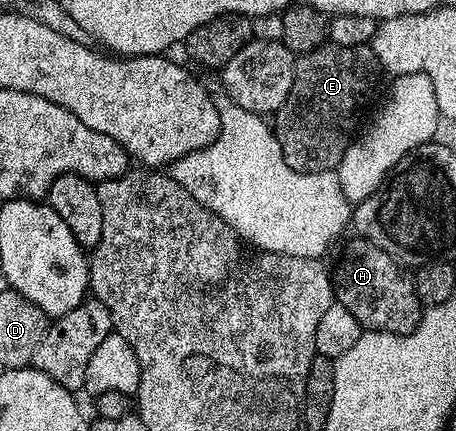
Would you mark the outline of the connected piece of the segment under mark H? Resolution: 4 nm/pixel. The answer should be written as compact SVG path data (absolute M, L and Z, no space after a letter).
M355 237L346 246L338 267L333 267L332 281L337 305L348 308L352 316L366 330L379 330L389 334L410 334L422 319L422 301L414 287L413 277L399 266L388 252L376 244Z

